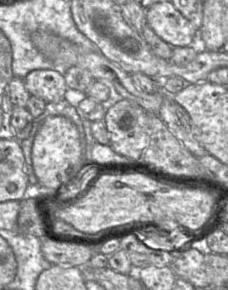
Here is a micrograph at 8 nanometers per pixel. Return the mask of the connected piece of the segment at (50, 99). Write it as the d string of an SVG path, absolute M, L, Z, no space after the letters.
M54 69L33 70L24 78L28 92L46 103L57 103L71 97L64 79L64 71Z

